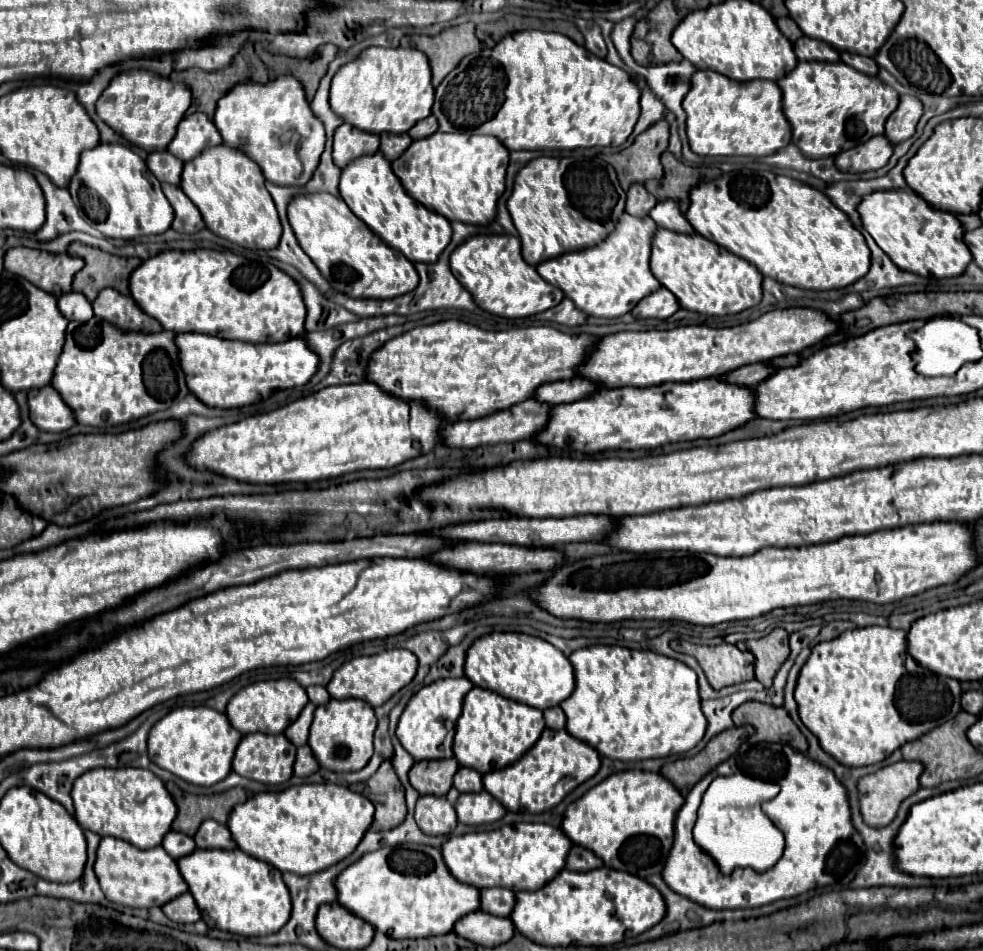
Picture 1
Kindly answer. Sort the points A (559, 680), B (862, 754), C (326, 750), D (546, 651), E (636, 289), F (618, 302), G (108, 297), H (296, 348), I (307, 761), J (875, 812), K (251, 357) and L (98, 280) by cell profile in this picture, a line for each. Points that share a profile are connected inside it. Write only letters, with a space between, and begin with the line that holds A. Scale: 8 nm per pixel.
A D
B
C
E F
G
H K
I
J
L

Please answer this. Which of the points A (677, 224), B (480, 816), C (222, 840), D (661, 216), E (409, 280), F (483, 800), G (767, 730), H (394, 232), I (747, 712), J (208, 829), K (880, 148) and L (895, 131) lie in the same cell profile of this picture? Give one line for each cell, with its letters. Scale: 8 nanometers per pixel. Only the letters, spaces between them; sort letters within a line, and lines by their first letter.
A D
B F
C J
E
G I
H
K
L

